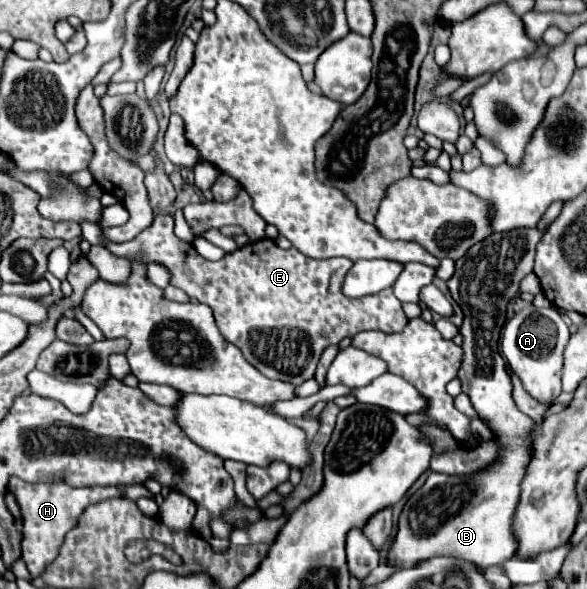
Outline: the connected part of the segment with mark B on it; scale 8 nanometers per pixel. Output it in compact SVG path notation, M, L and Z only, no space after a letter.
M517 228L509 232L495 232L487 240L475 244L463 258L455 262L455 274L447 280L449 292L453 300L461 306L465 320L461 326L463 334L463 364L459 370L459 380L463 384L463 392L471 398L475 410L479 416L489 422L491 430L495 432L497 440L503 446L499 462L495 462L491 468L485 468L483 472L475 476L447 476L447 474L435 474L431 472L427 482L413 494L403 506L403 512L399 516L397 524L397 534L391 542L389 554L387 554L387 564L397 570L413 568L423 560L435 558L435 556L447 556L447 558L459 558L459 560L469 560L479 568L479 572L485 572L485 568L495 566L503 560L509 560L515 554L515 536L511 532L511 518L513 510L519 498L519 484L527 466L527 460L531 458L531 452L527 450L529 446L529 430L535 426L535 422L519 412L511 398L511 378L505 372L505 360L499 354L499 334L505 324L505 312L509 300L519 294L519 282L533 272L533 258L535 258L535 246L541 240L541 232L537 228Z

